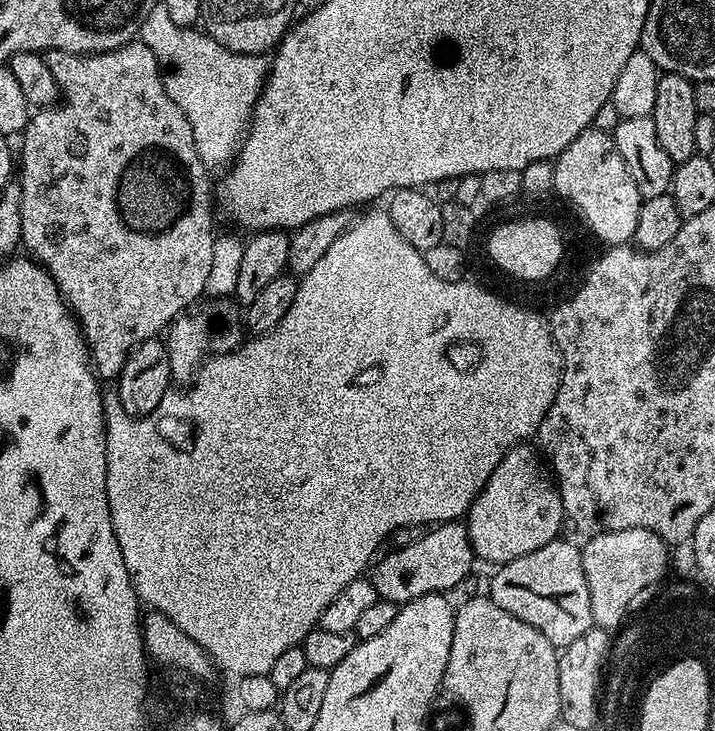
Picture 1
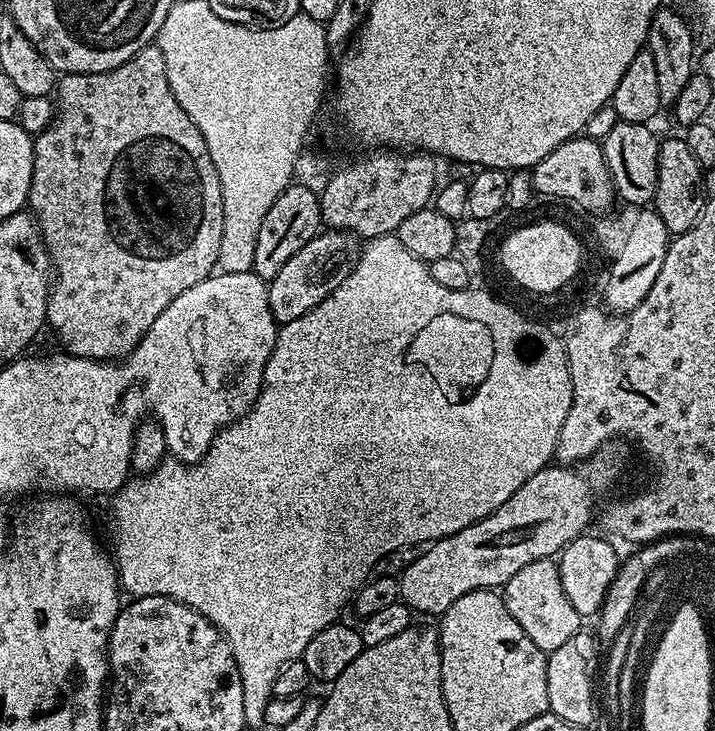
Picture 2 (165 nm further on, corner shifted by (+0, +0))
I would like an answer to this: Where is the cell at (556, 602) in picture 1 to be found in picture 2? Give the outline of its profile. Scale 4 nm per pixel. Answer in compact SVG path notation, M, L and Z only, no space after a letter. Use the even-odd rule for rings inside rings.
M555 559L535 560L530 562L530 566L522 566L522 570L514 574L514 578L505 582L502 595L506 610L510 610L510 618L514 618L514 622L518 622L522 630L526 630L526 638L530 638L530 642L534 642L534 646L538 646L546 654L558 650L558 646L563 646L567 640L574 638L576 632L581 631L582 618L578 610L570 606L570 598L566 598L566 590L562 590L560 566Z

